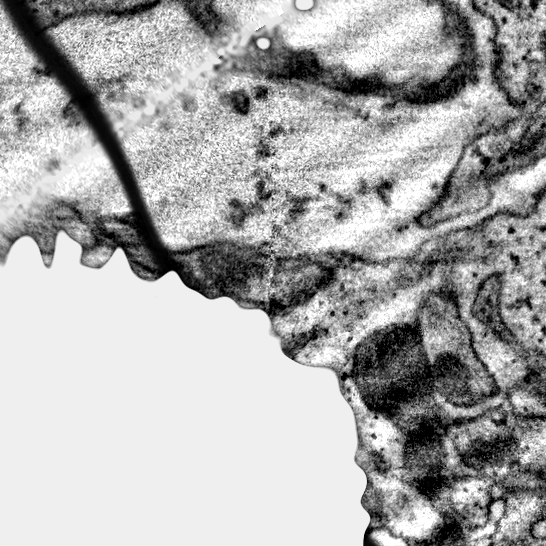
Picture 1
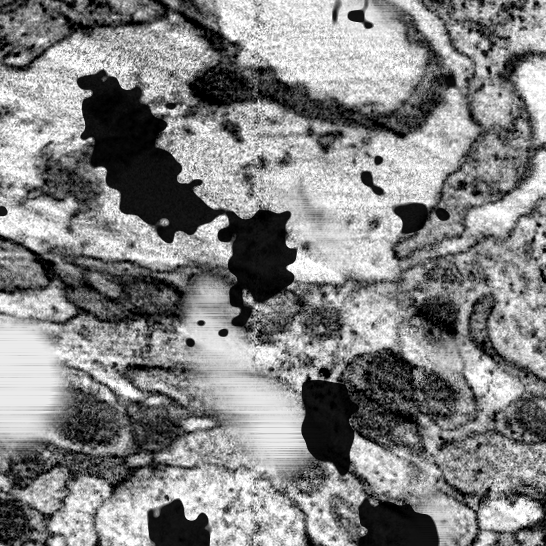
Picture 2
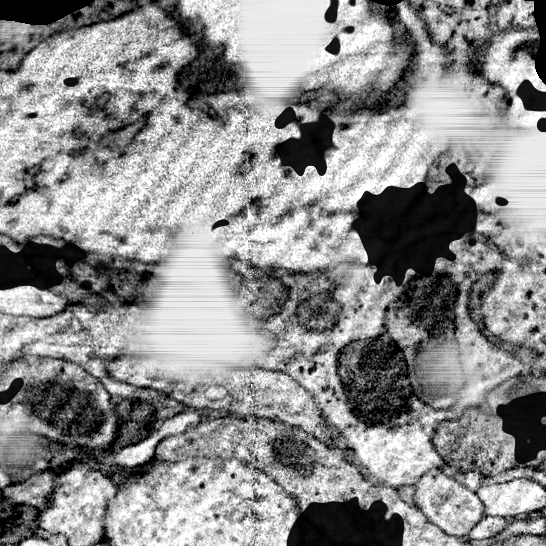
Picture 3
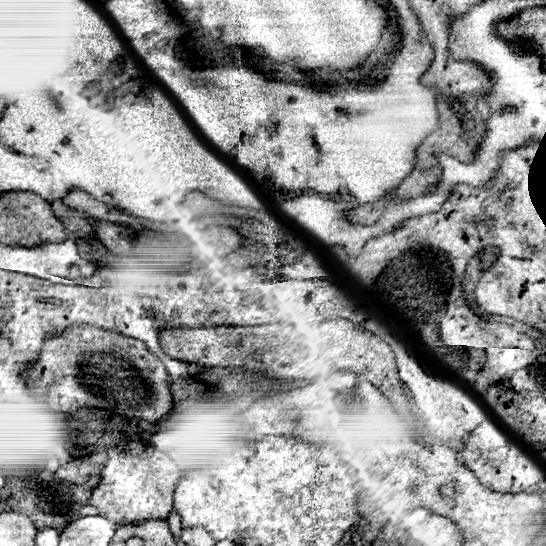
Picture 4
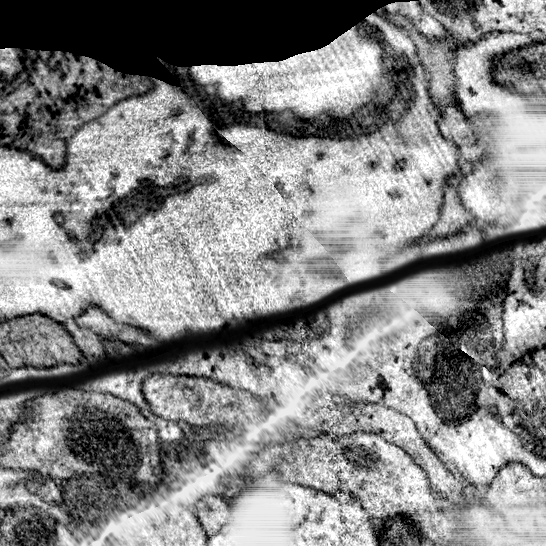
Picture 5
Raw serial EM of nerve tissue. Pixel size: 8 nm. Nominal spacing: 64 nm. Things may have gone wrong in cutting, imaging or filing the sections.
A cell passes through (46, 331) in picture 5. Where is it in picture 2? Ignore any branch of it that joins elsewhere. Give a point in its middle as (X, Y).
(4, 266)

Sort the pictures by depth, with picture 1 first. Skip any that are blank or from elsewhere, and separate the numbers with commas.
1, 2, 3, 4, 5

